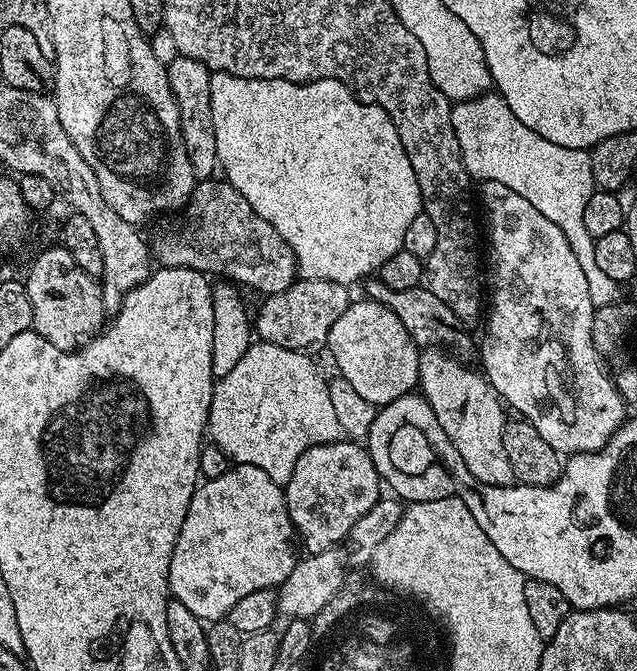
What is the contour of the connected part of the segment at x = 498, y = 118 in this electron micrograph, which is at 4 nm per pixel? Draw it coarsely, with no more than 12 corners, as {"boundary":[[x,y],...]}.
{"boundary":[[494,92],[451,122],[469,177],[533,203],[569,245],[591,153],[555,146]]}

